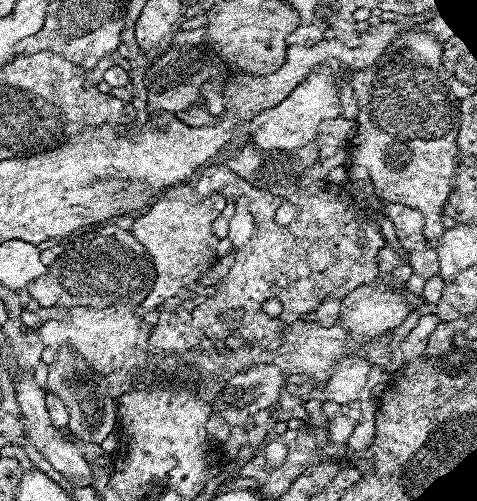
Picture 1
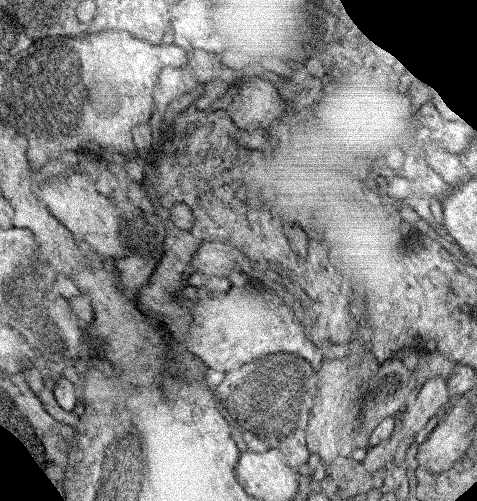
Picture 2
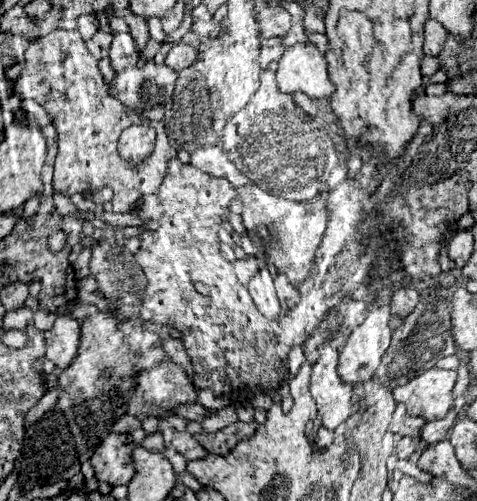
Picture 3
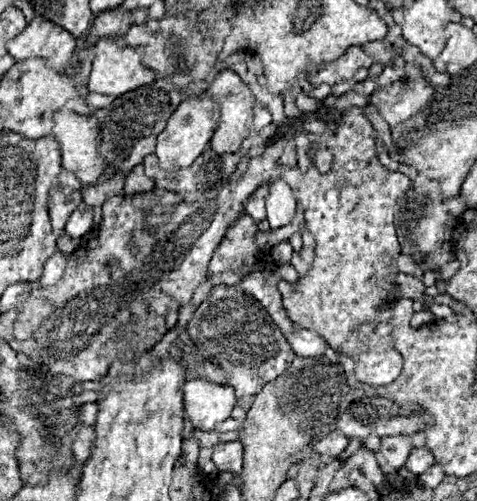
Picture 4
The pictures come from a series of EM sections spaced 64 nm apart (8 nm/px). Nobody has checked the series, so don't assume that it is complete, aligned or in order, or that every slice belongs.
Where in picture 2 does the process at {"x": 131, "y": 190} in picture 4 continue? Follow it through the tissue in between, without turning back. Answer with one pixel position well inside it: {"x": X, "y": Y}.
{"x": 82, "y": 307}

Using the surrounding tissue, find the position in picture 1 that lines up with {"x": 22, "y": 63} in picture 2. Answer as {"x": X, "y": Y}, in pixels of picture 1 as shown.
{"x": 440, "y": 86}

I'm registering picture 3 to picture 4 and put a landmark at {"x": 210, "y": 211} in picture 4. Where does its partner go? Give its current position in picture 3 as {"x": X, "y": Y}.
{"x": 329, "y": 283}

